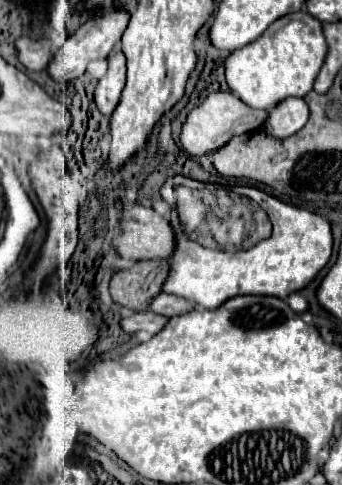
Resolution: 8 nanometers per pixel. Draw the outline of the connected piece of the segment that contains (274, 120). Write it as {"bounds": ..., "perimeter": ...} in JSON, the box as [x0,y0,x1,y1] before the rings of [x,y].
{"bounds":[262,99,308,139],"perimeter":[[[284,99],[282,103],[278,103],[278,107],[268,109],[268,117],[262,123],[262,133],[276,137],[276,139],[284,139],[294,135],[296,131],[300,131],[306,125],[308,119],[308,107],[304,103],[304,99]]]}

